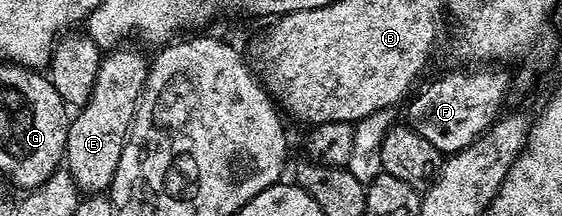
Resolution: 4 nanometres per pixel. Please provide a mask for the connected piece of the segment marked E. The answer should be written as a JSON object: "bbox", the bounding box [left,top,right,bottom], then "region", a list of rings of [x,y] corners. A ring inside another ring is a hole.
{"bbox":[64,45,149,193],"region":[[[132,45],[117,46],[101,58],[92,95],[71,116],[68,125],[64,150],[66,169],[84,193],[104,193],[111,188],[118,161],[122,161],[122,149],[128,143],[128,130],[140,105],[140,94],[144,92],[149,56],[128,46]]]}

